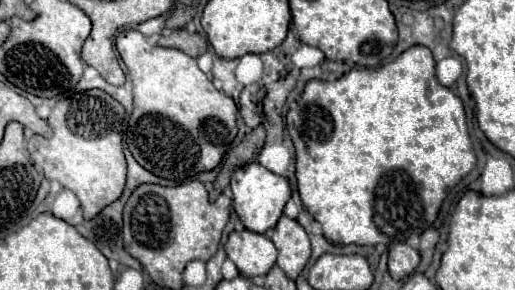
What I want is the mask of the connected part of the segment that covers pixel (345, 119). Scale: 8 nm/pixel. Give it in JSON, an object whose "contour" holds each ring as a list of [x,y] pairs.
{"contour":[[[410,46],[410,50],[404,50],[398,58],[392,62],[384,64],[382,68],[354,68],[336,82],[326,82],[326,80],[310,80],[304,88],[302,100],[294,110],[288,110],[286,114],[286,124],[290,138],[296,148],[296,178],[298,178],[298,192],[302,198],[304,208],[312,214],[316,222],[322,224],[324,238],[332,244],[347,246],[350,244],[394,244],[394,242],[404,242],[412,234],[422,234],[426,228],[432,226],[436,220],[436,214],[446,198],[448,188],[456,186],[474,166],[476,166],[476,156],[474,148],[468,136],[468,126],[466,126],[466,114],[462,100],[446,86],[442,86],[434,74],[434,58],[432,52],[426,46]]]}

